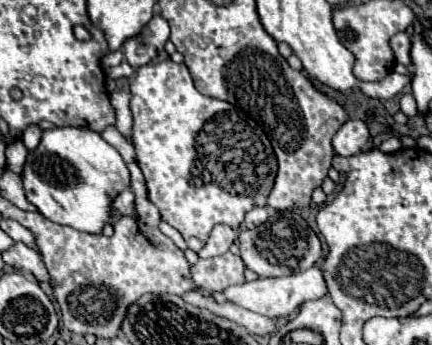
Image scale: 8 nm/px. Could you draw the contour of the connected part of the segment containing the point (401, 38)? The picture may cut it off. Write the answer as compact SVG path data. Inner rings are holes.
M406 32L394 34L394 38L390 38L390 48L394 52L396 62L404 64L406 68L412 68L412 62L410 62L410 36Z

